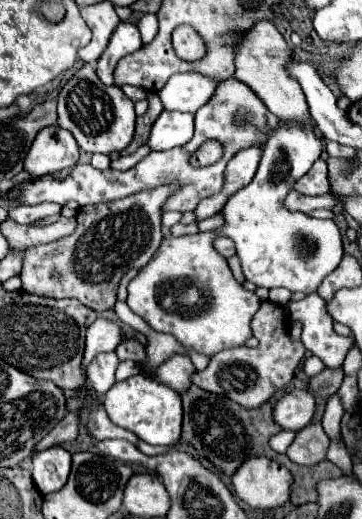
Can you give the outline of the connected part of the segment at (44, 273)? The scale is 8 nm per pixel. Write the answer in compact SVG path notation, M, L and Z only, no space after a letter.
M144 190L142 194L132 194L114 202L84 206L78 212L78 228L72 236L24 250L22 274L20 274L22 290L40 296L52 296L52 298L76 298L78 302L82 302L84 306L96 312L114 308L120 278L130 268L146 266L162 242L160 224L162 224L164 202L166 200L162 200L162 190Z

